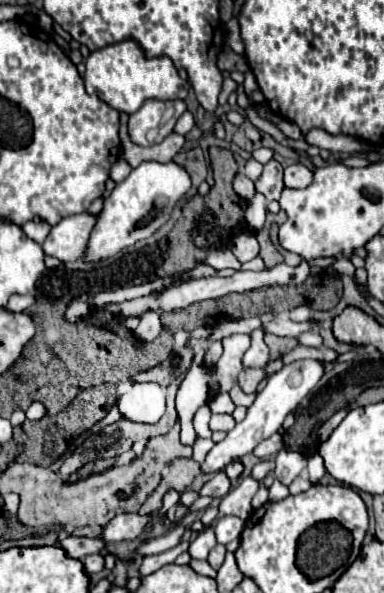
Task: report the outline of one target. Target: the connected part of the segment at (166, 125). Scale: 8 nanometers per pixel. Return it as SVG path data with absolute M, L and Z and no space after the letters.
M146 100L144 106L128 120L130 140L140 146L162 142L172 134L180 114L180 100Z

